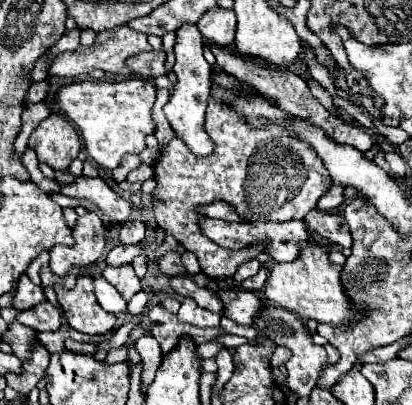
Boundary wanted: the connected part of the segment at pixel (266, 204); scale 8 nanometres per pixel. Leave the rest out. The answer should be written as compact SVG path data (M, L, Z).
M210 98L206 110L206 132L214 142L214 152L206 158L196 158L178 136L160 150L154 166L156 188L152 192L152 212L158 226L172 234L188 252L196 254L206 276L228 278L234 276L240 264L264 252L268 240L232 252L230 248L214 244L208 236L202 236L202 228L198 228L204 218L200 214L202 206L224 200L250 224L300 220L316 206L316 200L330 190L332 180L324 176L326 168L308 144L296 140L280 126L252 130L244 122L244 116L216 98Z

